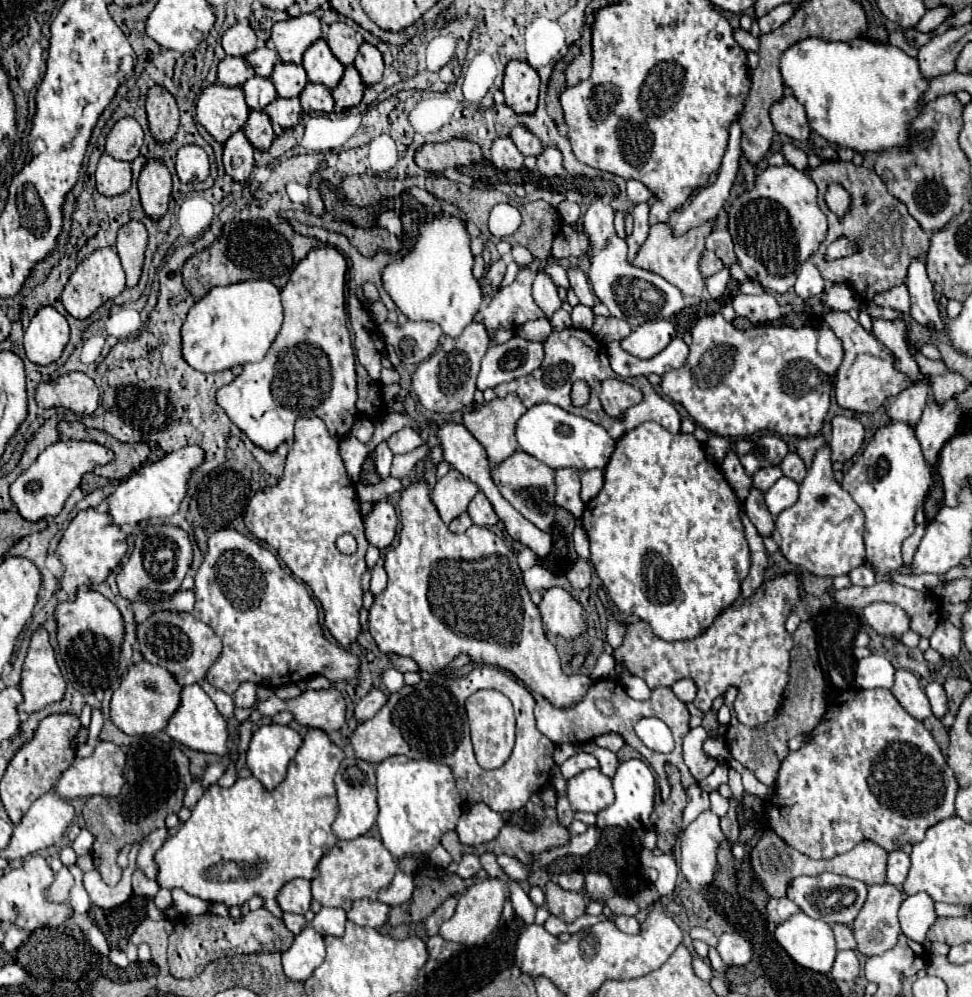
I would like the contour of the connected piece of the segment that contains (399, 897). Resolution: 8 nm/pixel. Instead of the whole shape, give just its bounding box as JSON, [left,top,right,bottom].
[379,871,413,905]

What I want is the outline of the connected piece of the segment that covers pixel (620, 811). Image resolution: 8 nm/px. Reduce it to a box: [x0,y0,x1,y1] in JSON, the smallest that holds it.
[597,759,655,831]

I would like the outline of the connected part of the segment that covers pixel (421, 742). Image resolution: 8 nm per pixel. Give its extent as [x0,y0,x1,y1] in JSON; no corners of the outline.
[349,665,553,813]

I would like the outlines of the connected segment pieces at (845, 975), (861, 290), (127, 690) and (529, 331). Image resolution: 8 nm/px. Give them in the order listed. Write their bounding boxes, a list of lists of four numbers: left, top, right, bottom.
[[830,951,859,981],[807,161,929,301],[111,661,181,735],[517,317,551,341]]

